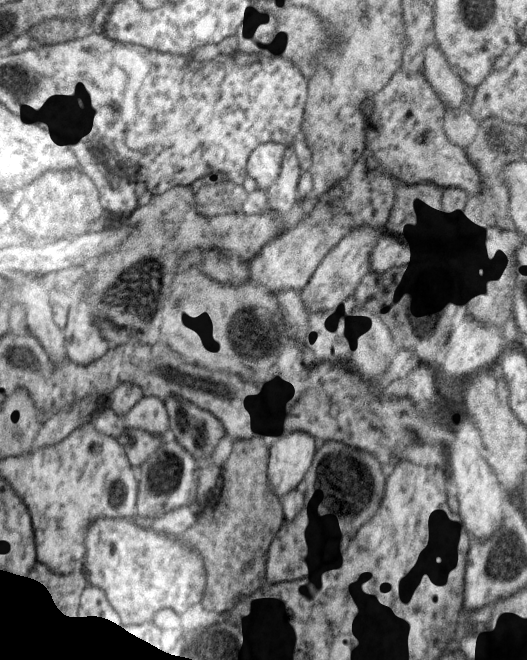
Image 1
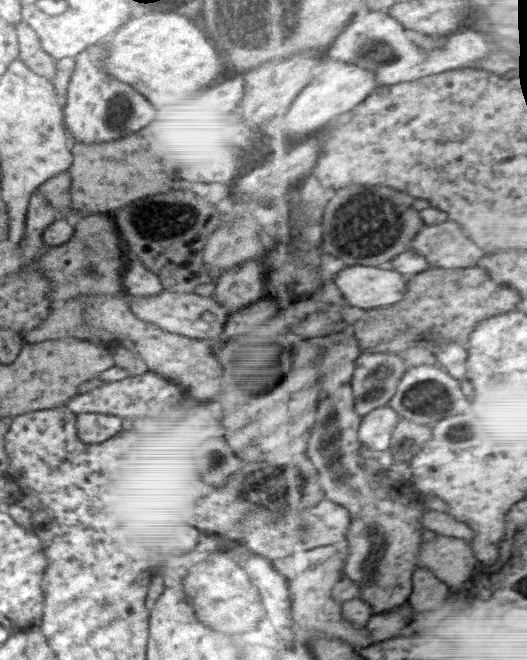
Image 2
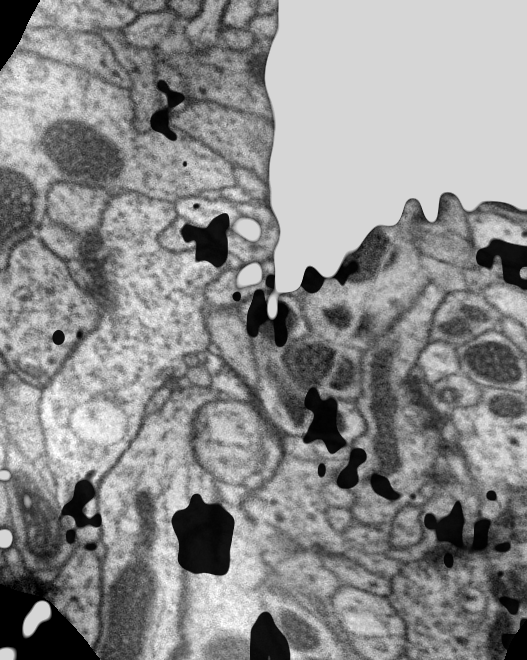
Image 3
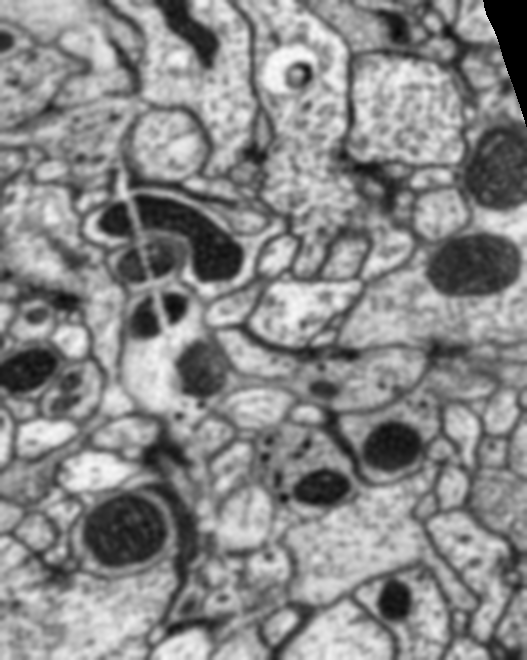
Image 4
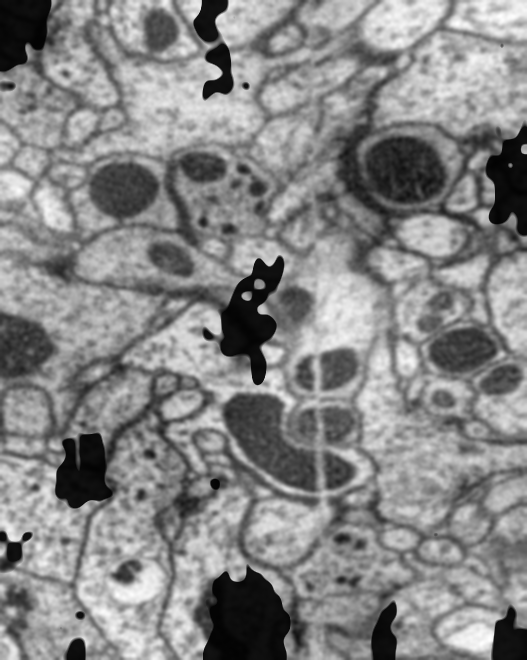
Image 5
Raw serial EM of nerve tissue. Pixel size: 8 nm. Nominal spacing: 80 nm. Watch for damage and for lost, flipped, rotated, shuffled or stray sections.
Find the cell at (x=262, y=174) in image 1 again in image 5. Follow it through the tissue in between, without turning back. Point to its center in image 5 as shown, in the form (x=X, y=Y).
(x=119, y=399)

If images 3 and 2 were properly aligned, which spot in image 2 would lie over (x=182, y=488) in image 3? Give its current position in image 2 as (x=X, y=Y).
(x=214, y=656)

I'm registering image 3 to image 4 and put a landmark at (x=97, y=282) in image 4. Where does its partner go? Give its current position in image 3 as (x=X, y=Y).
(x=384, y=385)

